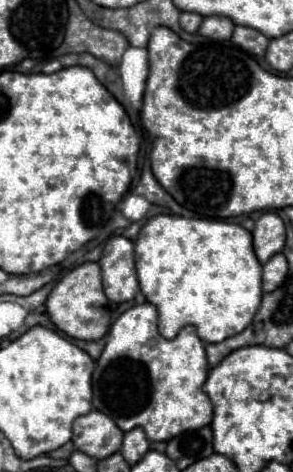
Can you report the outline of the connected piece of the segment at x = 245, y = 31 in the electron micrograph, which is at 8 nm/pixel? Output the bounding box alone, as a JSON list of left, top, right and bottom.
[232,25,268,57]

